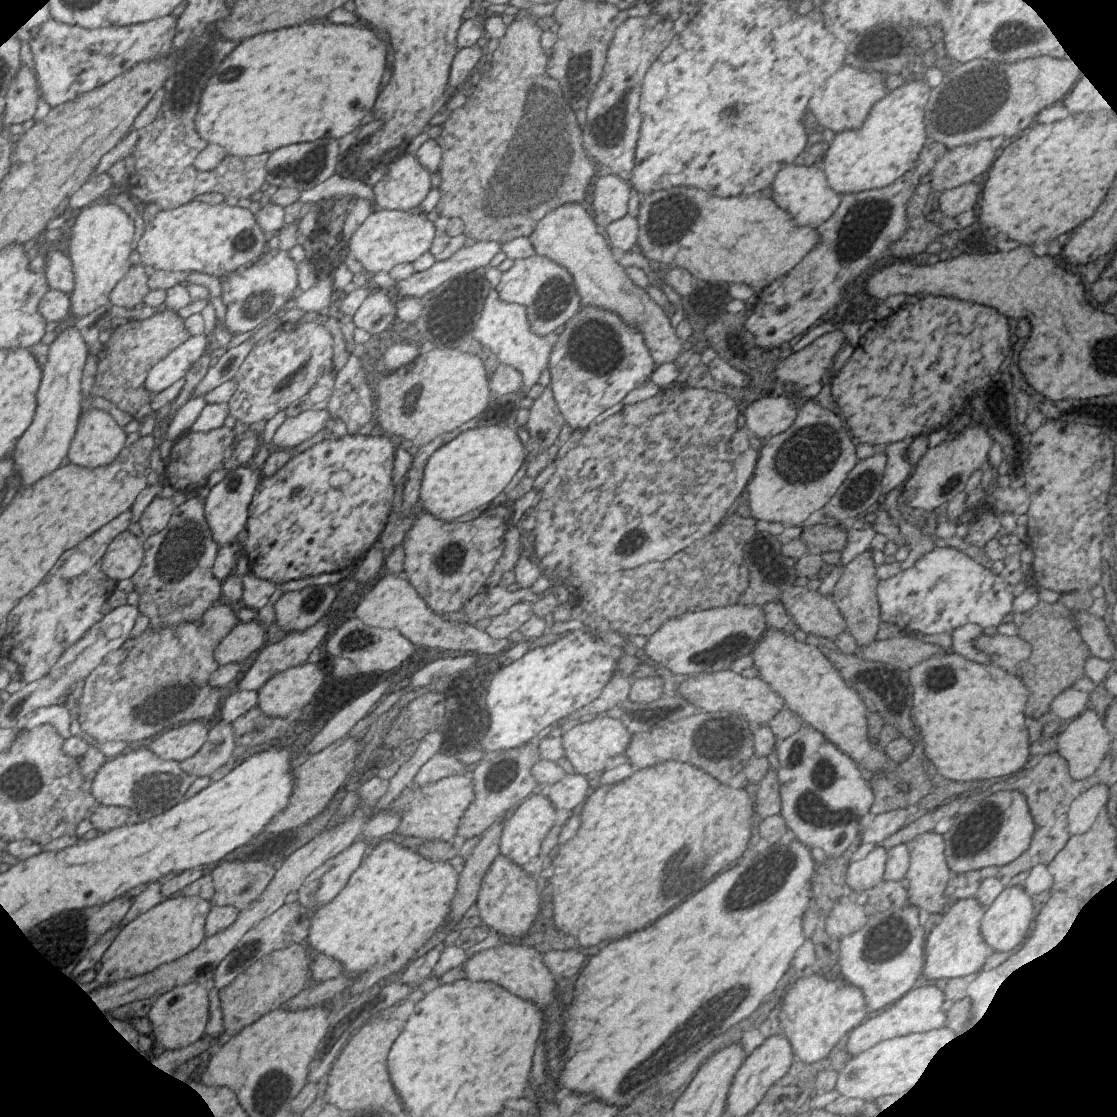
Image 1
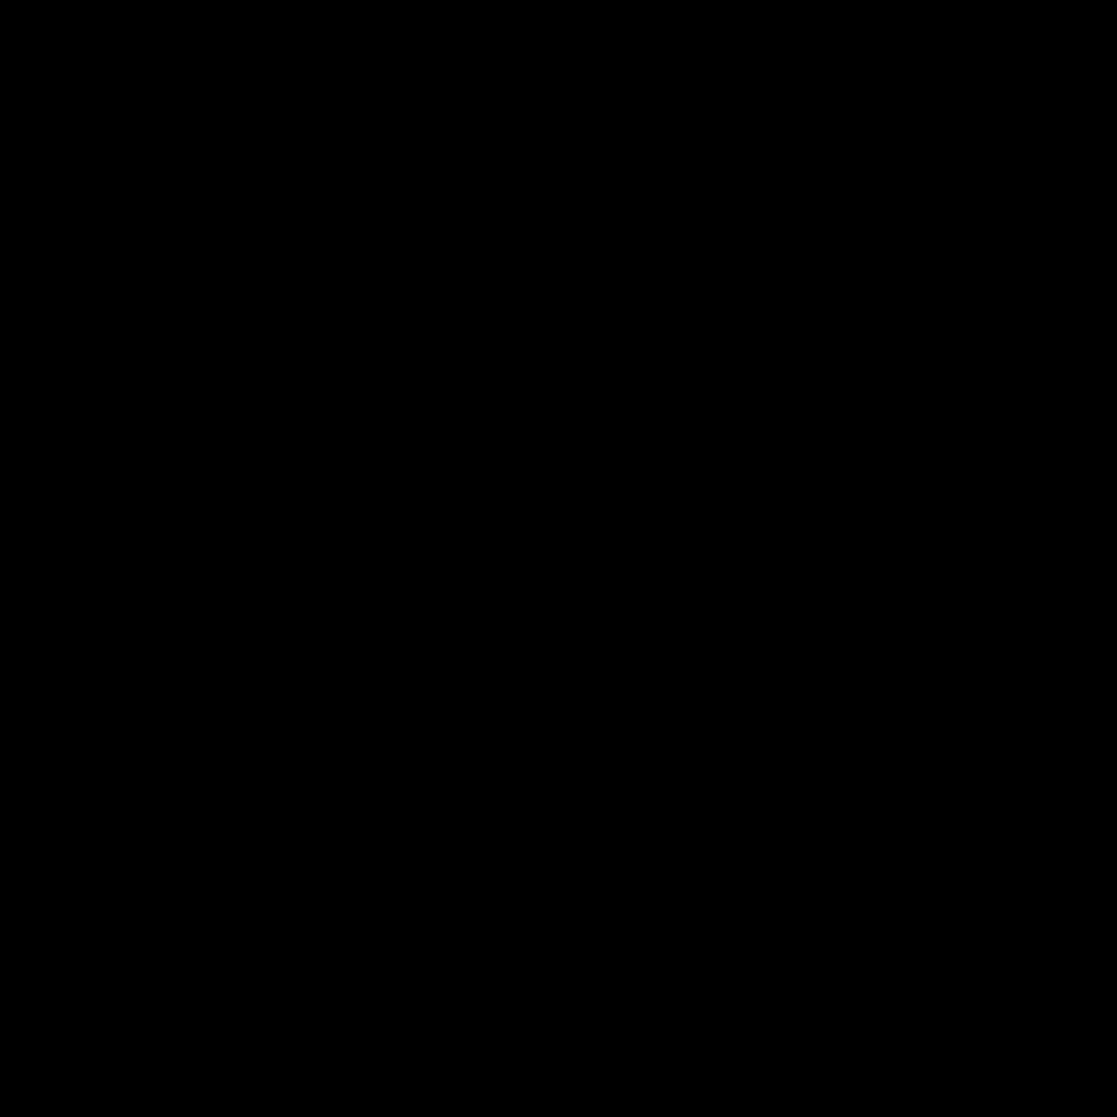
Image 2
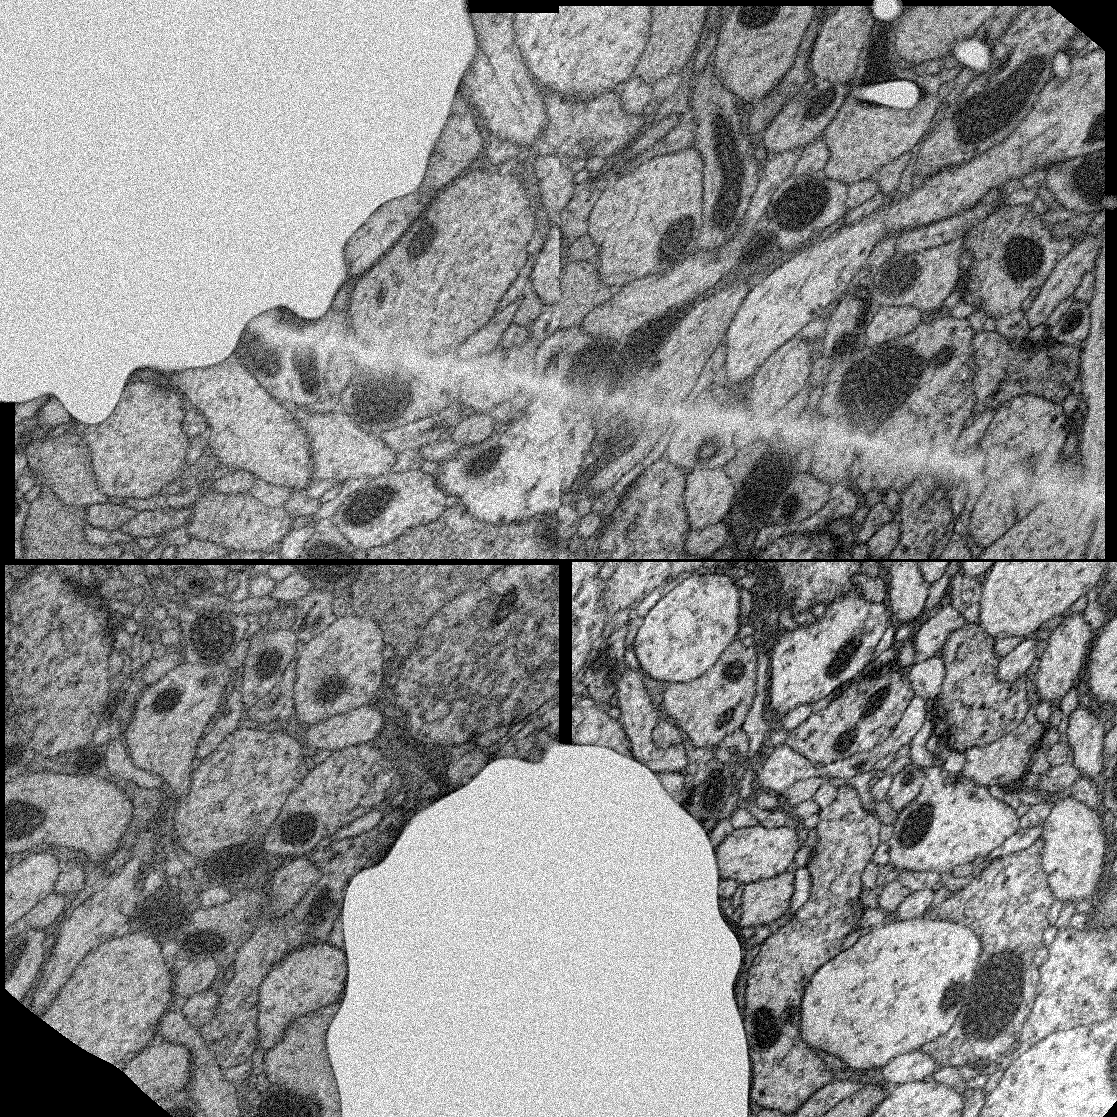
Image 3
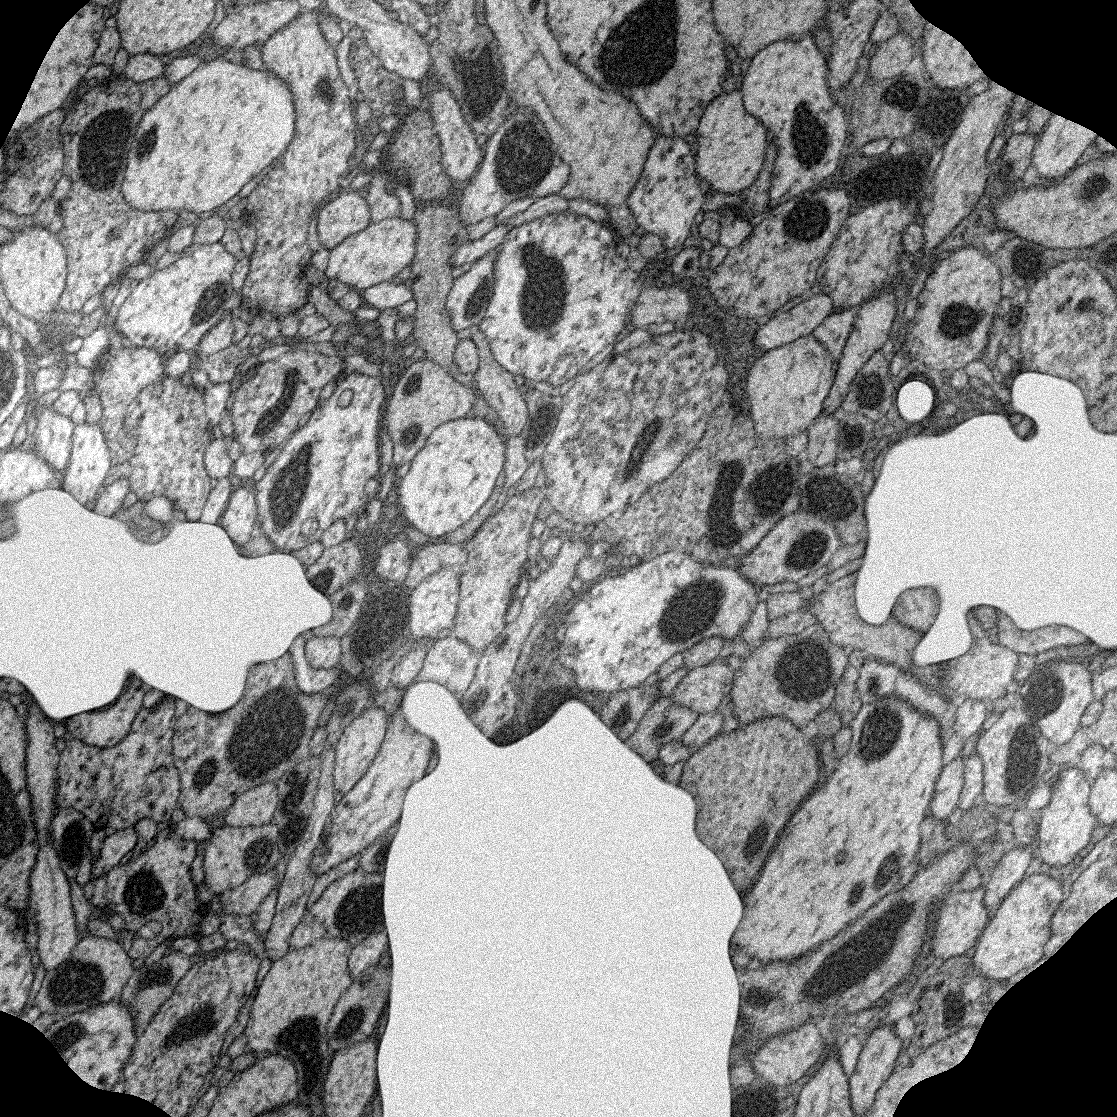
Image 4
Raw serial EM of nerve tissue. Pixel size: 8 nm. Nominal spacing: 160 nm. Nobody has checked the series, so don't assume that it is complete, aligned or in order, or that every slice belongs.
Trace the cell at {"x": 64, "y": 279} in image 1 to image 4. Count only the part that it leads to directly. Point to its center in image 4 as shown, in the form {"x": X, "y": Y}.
{"x": 53, "y": 434}

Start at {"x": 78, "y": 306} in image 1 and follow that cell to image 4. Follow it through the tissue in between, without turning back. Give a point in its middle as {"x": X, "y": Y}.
{"x": 33, "y": 267}

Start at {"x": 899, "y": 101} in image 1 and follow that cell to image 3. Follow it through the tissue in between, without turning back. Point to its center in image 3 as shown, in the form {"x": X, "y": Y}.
{"x": 311, "y": 977}

